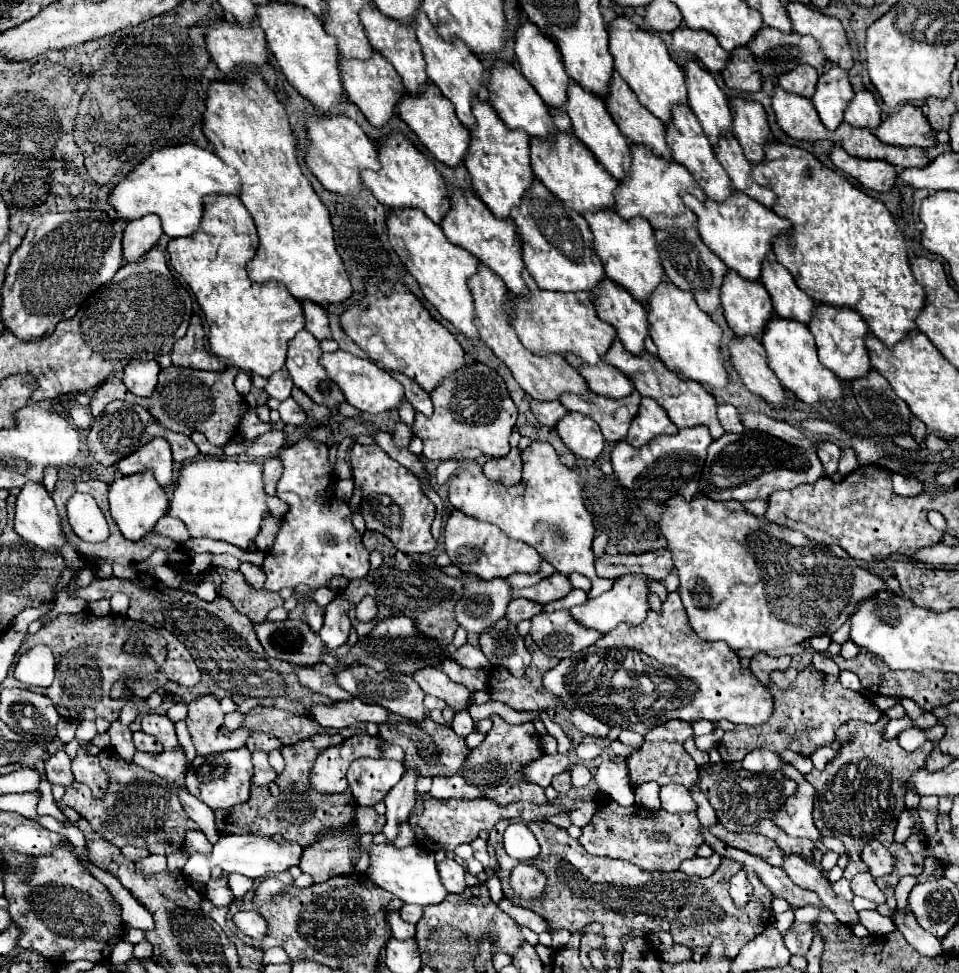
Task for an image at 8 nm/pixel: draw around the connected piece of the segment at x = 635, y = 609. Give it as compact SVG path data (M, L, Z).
M626 574L626 576L620 576L614 580L612 588L596 598L588 598L584 604L580 606L574 606L570 608L570 614L580 622L584 624L586 628L594 628L602 634L610 632L612 628L616 628L618 624L630 624L630 626L636 626L640 624L648 610L650 610L650 604L648 604L648 590L650 586L650 576L644 576L644 574Z

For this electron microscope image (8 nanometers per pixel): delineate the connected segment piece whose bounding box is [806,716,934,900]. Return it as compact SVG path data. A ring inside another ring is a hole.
M882 716L876 724L866 722L850 722L846 726L846 736L852 736L848 744L840 748L840 756L832 760L826 770L812 770L806 780L816 788L814 796L814 824L822 836L832 836L844 840L846 852L850 856L850 864L844 870L842 880L834 882L832 888L836 894L842 894L846 900L852 900L854 894L850 890L850 880L858 872L866 872L866 866L860 858L862 846L868 840L880 840L884 846L894 842L894 828L904 812L904 792L906 788L900 784L900 776L908 776L916 768L922 768L926 756L932 752L932 742L924 742L924 746L914 752L906 752L898 746L898 740L884 740L882 730L888 718Z

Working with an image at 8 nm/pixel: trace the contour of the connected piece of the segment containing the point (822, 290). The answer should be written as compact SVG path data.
M772 140L764 150L764 160L752 164L752 178L776 194L772 210L792 222L790 234L774 240L772 252L776 260L794 276L798 288L812 300L856 310L868 324L870 332L890 348L904 340L904 336L916 328L914 318L924 308L924 288L912 276L904 236L894 224L888 208L880 200L874 200L852 186L842 172L824 166L810 152L798 146Z

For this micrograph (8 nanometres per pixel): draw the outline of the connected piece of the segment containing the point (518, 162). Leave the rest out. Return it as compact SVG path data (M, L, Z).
M476 98L476 104L472 104L472 114L476 116L476 128L468 128L470 144L464 166L472 178L478 198L494 212L496 218L508 218L510 210L520 204L522 192L526 192L534 180L530 168L530 136L520 130L508 130L508 126L498 118L496 110L480 98Z

